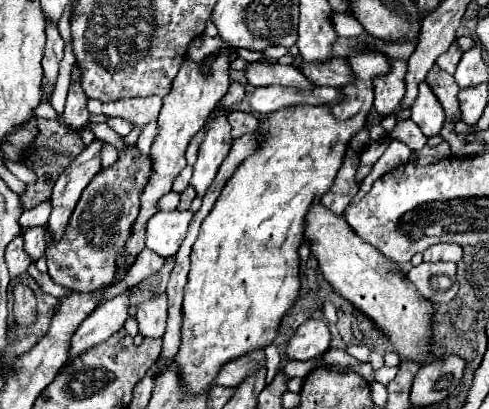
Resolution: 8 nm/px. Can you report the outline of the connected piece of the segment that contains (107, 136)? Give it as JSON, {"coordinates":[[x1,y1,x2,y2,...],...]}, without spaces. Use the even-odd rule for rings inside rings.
{"coordinates":[[86,123,82,127,84,129,90,129,96,137,103,142,107,142,116,147,118,152,123,151,127,148,123,138,120,137,113,129,111,129,106,123]]}

